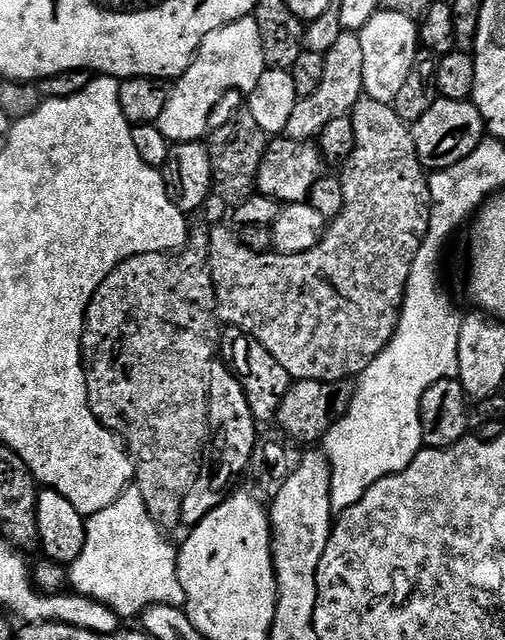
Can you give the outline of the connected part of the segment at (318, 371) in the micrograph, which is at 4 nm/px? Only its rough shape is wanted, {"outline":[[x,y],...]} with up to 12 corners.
{"outline":[[391,103],[350,115],[342,214],[302,254],[208,234],[219,319],[293,381],[396,333],[429,173]]}

